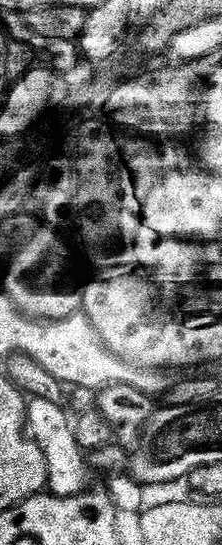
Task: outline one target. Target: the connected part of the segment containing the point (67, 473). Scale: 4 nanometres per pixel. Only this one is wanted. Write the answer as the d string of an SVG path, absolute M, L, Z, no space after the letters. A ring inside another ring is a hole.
M29 396L26 402L26 428L27 436L45 454L47 490L58 496L83 494L92 471L88 466L87 452L75 439L73 424L65 408L46 397Z

